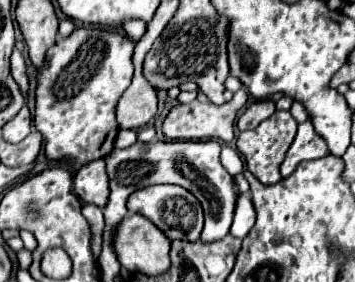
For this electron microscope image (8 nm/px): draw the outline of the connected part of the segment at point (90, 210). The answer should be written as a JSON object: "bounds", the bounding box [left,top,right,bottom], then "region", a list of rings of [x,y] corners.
{"bounds":[81,204,105,258],"region":[[[83,204],[81,212],[91,225],[91,231],[93,234],[91,248],[95,250],[95,258],[97,258],[97,256],[99,256],[99,250],[101,250],[99,242],[101,242],[101,234],[103,234],[103,228],[105,226],[103,212],[101,208],[93,204]]]}

